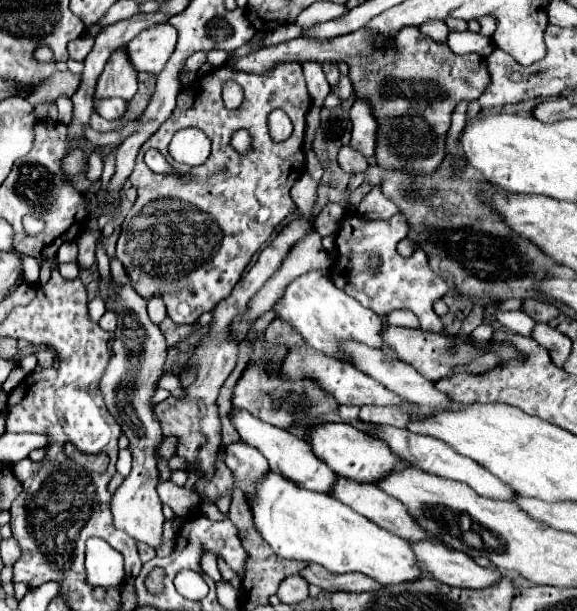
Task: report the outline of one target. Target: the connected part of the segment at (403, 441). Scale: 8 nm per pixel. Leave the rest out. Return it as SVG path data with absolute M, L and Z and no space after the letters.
M371 425L373 427L373 437L379 437L381 441L385 441L389 445L389 449L397 455L403 457L409 465L419 467L423 471L431 471L433 475L441 475L445 479L455 479L461 483L467 483L471 489L475 489L479 495L483 497L491 497L491 499L501 499L501 501L509 501L513 499L513 491L511 487L507 487L501 479L497 479L495 475L491 475L487 469L483 469L479 463L459 455L457 451L453 451L451 445L443 443L441 439L429 437L429 435L419 435L419 433L411 433L409 429L401 429L401 427L379 427L379 425Z

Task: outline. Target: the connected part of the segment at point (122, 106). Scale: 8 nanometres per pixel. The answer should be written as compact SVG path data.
M103 99L95 103L95 111L105 119L119 119L127 109L125 99Z

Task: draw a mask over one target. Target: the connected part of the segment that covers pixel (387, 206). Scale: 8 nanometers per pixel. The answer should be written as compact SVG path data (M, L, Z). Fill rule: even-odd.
M373 187L359 203L357 213L361 213L361 217L367 221L375 221L375 219L389 219L391 215L397 215L399 209L395 203L391 203L387 197L383 197L379 187Z

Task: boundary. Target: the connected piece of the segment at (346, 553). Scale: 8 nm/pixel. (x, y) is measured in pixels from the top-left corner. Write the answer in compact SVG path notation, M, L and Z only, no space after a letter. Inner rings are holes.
M267 471L253 487L253 493L243 495L249 503L257 531L279 557L319 563L335 573L365 573L381 585L397 585L421 577L413 549L407 541L371 523L331 495L307 491L273 471Z

